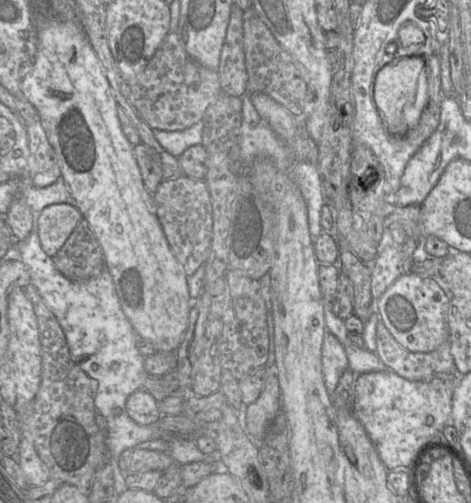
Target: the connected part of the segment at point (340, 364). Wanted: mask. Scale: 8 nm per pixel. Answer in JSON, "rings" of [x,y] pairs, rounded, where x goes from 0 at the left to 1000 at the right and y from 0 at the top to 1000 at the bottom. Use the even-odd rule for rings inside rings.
{"rings":[[[690,658],[684,680],[684,740],[692,775],[707,787],[726,742],[741,730],[728,686],[703,660]]]}

